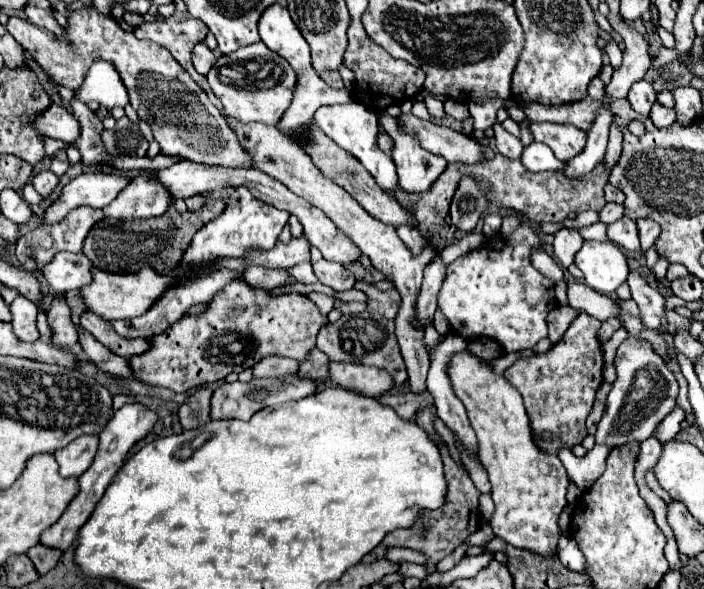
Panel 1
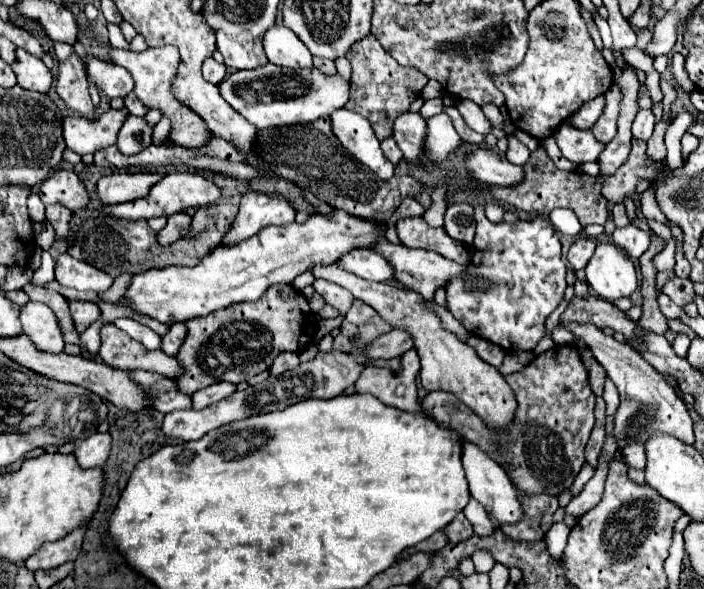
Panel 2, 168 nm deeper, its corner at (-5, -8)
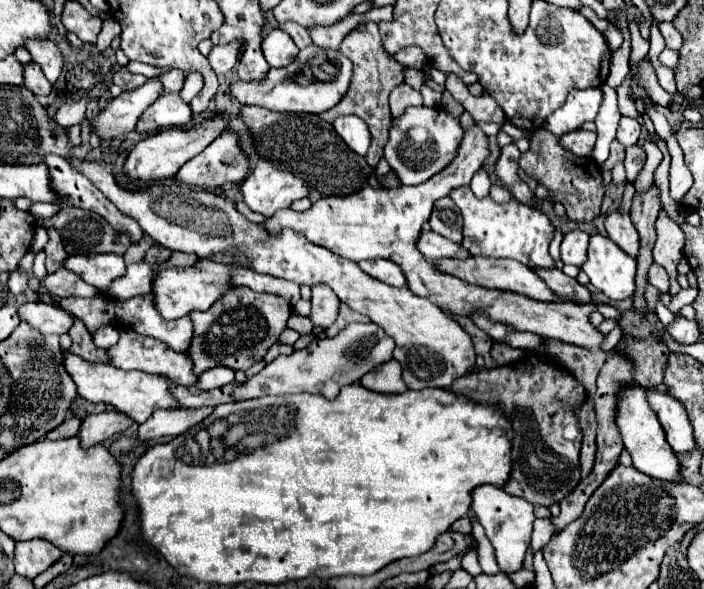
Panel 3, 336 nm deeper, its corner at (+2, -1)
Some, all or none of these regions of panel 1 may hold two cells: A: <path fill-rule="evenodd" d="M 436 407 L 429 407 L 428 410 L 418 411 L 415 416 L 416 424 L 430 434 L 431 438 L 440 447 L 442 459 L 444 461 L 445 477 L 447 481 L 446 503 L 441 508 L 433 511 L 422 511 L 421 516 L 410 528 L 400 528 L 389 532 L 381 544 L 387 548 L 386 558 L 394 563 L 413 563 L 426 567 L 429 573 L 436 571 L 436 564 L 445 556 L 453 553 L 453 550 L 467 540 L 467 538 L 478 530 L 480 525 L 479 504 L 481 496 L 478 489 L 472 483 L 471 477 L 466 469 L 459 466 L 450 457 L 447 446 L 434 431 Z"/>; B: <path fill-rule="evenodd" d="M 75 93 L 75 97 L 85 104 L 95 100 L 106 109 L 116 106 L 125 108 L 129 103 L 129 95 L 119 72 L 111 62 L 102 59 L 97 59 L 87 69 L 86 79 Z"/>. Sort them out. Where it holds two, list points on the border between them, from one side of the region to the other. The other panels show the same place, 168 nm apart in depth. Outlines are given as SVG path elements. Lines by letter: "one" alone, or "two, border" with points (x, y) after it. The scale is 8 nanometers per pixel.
A: two, border (387, 548), (400, 546), (421, 551), (428, 560), (425, 566)
B: one

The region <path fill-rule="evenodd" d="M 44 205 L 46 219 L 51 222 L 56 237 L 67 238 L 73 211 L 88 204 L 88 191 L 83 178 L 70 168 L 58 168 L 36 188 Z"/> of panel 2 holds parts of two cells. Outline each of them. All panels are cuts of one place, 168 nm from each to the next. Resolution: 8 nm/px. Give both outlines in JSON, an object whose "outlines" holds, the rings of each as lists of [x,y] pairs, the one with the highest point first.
{"outlines":[[[[70,168],[55,169],[36,191],[44,205],[59,202],[72,211],[85,207],[89,201],[82,176]]],[[[56,202],[48,204],[45,208],[46,219],[51,222],[56,237],[67,238],[69,223],[72,220],[73,211],[68,210],[66,205]]]]}

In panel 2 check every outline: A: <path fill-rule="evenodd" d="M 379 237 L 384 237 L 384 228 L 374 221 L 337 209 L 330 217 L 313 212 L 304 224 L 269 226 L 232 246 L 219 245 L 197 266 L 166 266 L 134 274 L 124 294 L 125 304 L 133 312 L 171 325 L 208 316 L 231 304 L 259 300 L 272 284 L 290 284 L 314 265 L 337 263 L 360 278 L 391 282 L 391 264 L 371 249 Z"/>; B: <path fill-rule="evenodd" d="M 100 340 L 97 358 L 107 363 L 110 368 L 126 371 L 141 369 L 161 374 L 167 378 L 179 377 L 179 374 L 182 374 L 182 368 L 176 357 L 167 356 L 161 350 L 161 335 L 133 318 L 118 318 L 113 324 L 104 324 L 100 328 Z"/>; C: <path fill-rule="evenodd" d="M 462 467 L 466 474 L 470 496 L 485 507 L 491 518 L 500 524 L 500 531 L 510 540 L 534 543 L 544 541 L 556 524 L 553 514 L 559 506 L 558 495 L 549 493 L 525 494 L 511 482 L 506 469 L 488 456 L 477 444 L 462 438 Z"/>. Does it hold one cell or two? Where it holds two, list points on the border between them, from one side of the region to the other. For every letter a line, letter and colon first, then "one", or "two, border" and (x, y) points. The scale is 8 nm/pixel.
A: two, border (370, 248), (359, 246), (352, 248), (335, 262)
B: two, border (113, 324), (144, 347), (160, 349)
C: two, border (515, 486), (515, 493), (521, 505), (521, 517), (516, 522), (506, 523), (501, 526)

